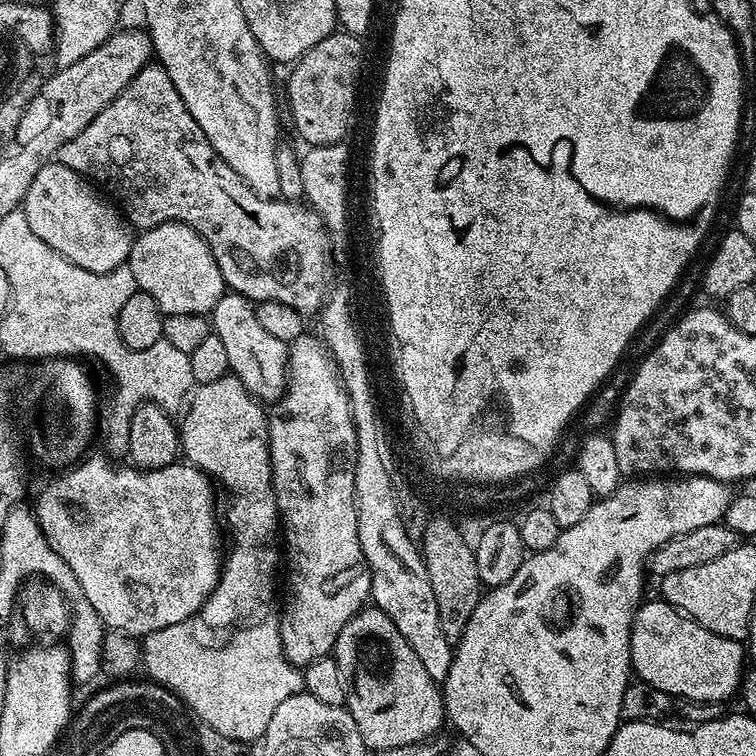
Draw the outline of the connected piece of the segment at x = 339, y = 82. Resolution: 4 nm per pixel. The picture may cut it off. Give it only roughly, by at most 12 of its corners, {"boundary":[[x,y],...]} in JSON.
{"boundary":[[337,30],[291,65],[305,145],[344,140],[361,37]]}

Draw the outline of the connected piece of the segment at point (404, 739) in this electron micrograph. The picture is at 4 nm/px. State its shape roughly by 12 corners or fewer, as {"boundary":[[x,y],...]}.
{"boundary":[[380,608],[334,655],[365,749],[446,724],[441,685]]}

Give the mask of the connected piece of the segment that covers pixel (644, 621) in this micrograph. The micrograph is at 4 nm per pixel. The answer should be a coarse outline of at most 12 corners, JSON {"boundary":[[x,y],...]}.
{"boundary":[[662,598],[636,609],[632,671],[673,698],[723,705],[746,648]]}

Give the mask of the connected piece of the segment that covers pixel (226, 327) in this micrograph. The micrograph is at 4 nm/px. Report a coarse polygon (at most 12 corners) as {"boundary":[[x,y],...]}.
{"boundary":[[225,291],[210,313],[230,372],[261,402],[288,384],[289,345],[253,301]]}

